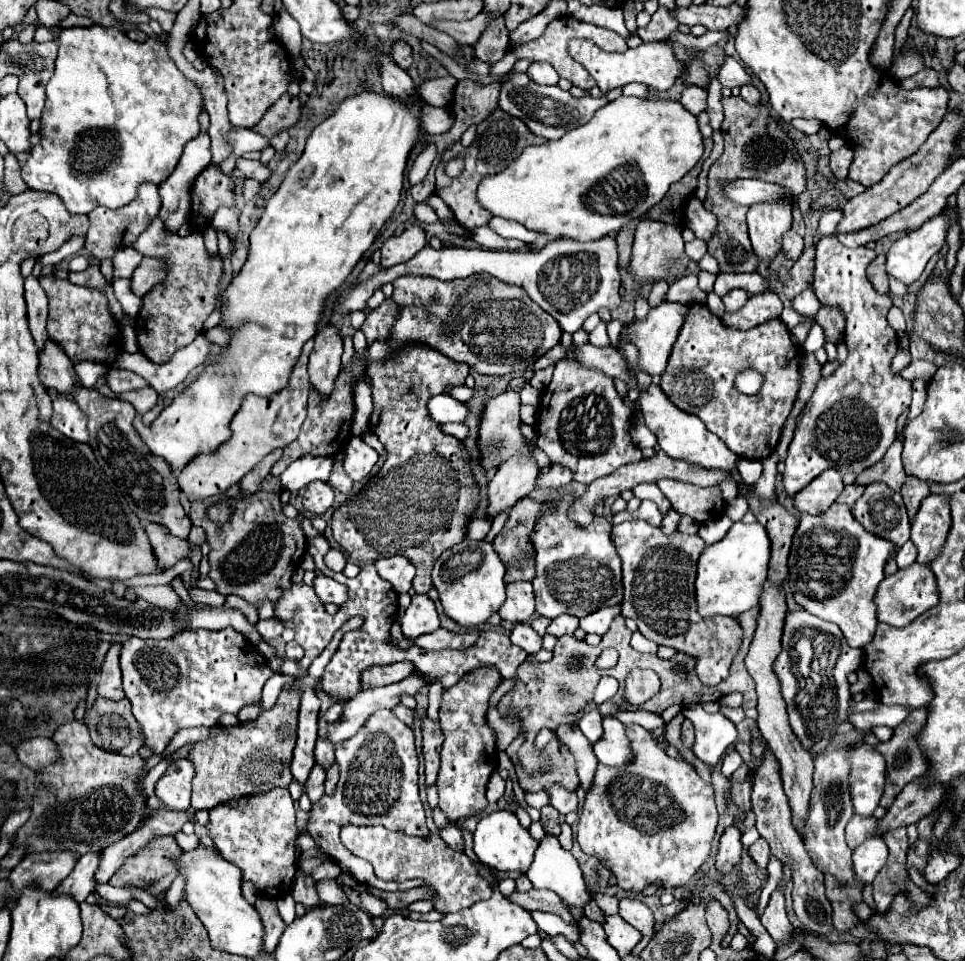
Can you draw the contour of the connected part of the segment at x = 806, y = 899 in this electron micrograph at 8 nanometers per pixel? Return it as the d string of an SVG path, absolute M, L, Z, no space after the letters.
M765 747L763 753L763 765L753 771L753 789L751 789L751 807L755 813L755 827L761 837L771 847L771 853L791 867L793 871L793 911L797 919L817 935L829 935L833 931L831 923L831 905L825 897L825 885L823 885L823 873L813 865L811 857L807 855L801 837L797 837L797 831L793 825L789 825L789 803L785 801L785 793L781 793L781 775L779 775L779 763L769 747Z

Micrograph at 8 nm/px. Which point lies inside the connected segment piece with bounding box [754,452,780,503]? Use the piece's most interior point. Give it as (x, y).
(765, 487)

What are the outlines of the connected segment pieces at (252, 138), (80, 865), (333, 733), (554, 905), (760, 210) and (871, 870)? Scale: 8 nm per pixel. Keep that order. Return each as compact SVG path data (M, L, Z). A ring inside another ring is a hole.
M231 129L229 133L229 143L231 143L232 153L221 163L221 169L225 173L231 173L235 169L236 159L242 157L247 151L261 151L269 145L267 137L261 137L259 133L251 133L251 129Z
M87 853L85 857L81 857L77 861L75 869L69 873L69 877L65 877L65 881L61 881L61 885L53 893L67 893L77 903L83 903L85 897L95 887L95 883L93 883L93 869L97 869L97 855L99 853L93 853L93 855Z
M413 673L409 677L405 677L399 683L393 685L385 685L385 687L377 687L377 689L367 689L367 691L359 691L357 697L349 699L343 707L343 717L335 723L329 725L329 741L339 743L343 739L353 737L361 725L377 711L377 709L391 709L399 703L401 695L415 695L421 687L425 685L425 681L421 681L419 673Z
M531 889L531 891L513 891L509 897L507 897L511 903L517 903L519 907L527 909L527 911L549 911L549 913L557 913L561 915L565 921L569 923L575 923L573 915L569 913L569 909L561 903L561 897L553 891L547 891L547 889Z
M769 203L749 207L749 239L759 261L759 271L765 271L781 251L781 235L791 227L791 209L791 205Z
M871 837L853 851L853 873L863 885L871 885L871 881L885 865L885 861L887 861L887 849L883 839Z

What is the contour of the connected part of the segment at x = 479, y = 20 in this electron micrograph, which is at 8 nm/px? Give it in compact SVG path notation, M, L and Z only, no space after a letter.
M477 13L473 19L467 19L467 21L439 21L435 25L437 31L443 31L447 35L451 35L457 43L463 43L463 45L475 45L477 39L481 37L481 33L485 31L485 27L489 25L489 21L493 19L493 15L489 13Z

